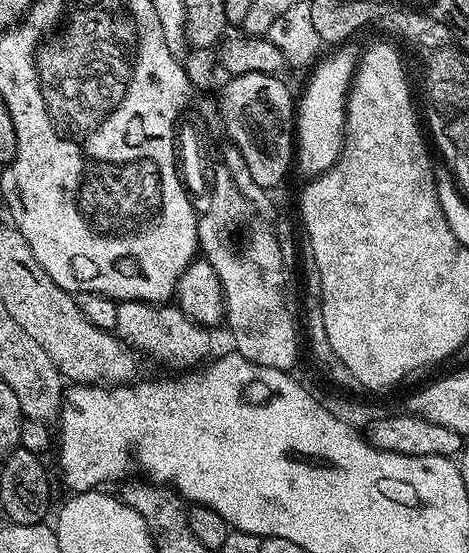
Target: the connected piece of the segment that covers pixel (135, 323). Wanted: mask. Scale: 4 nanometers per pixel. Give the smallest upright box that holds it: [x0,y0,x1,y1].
[114,302,213,368]

